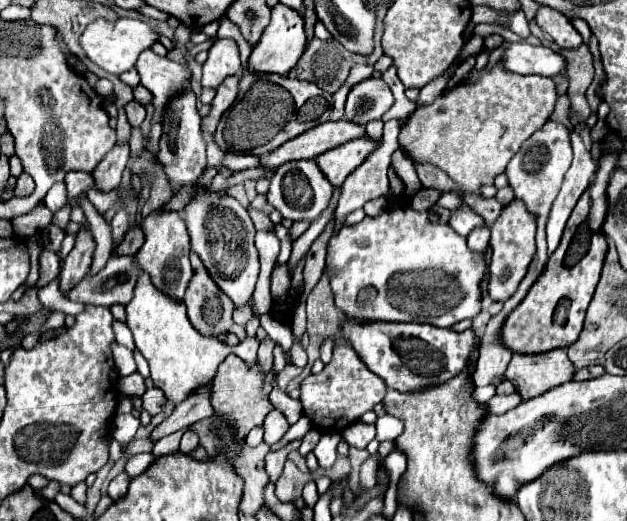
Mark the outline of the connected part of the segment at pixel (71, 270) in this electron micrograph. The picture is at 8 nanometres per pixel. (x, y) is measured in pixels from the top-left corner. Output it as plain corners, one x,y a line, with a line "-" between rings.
83,226
83,230
75,238
77,238
75,248
65,258
59,274
59,290
63,296
67,296
67,290
71,290
71,286
75,286
77,282
83,280
83,276
87,276
95,250
95,240
87,226

